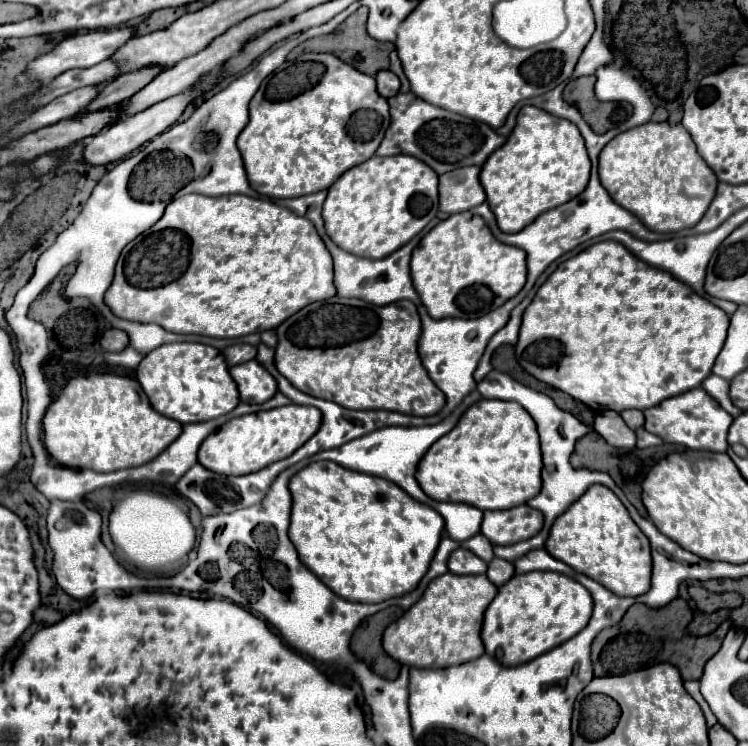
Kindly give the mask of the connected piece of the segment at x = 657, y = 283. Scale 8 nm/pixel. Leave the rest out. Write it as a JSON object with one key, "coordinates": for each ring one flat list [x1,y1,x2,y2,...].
{"coordinates":[[604,240,562,262,540,286,524,312,516,358,528,374,570,394,592,410,646,410,666,398,698,388,712,374,728,324,728,314,690,286,660,268,648,266,624,244]]}

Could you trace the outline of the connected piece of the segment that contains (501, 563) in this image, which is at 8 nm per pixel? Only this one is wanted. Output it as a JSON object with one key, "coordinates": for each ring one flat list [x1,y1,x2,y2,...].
{"coordinates":[[492,558,492,560,488,562,488,572,486,572,486,576,490,578,492,584,502,586,504,582,508,582,508,578,514,576,514,564,508,562,508,560,504,560,504,558]]}

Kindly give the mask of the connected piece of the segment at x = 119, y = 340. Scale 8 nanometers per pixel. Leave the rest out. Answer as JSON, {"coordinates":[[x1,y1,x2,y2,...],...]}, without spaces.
{"coordinates":[[116,328,106,330,106,332,102,334,102,338,100,338,100,346,102,346,102,350,106,350,106,352,120,352,120,350,124,350,128,344,130,344,128,334,126,334,124,330,116,330]]}

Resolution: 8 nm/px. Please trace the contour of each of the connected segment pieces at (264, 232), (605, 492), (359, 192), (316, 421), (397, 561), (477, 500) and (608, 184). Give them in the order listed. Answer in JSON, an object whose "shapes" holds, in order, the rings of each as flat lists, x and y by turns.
{"shapes":[[[186,194,168,204,164,216,150,232,160,232,166,228,180,230,190,238,192,260,188,270,178,280,150,290,128,284,126,276,118,270,104,298,118,318,134,322,154,322,176,334,240,338,252,332,278,328,286,318,290,318,304,306,336,296,336,286,332,282,332,256,328,254,316,228,312,226,312,222,308,222,308,218,302,218,288,208,276,206,274,202,242,194,218,198]],[[590,486,582,498,578,498,564,514,560,514,560,518,556,518,546,550,554,558,572,566,576,572,606,586,616,596,642,596,650,590,650,542,608,486]],[[398,154,398,156,372,156,368,162,354,166,344,172,328,190,324,202,324,222,328,236,342,248,364,258,384,258,410,242,422,228,438,214,438,174,418,158]],[[288,404,274,410,264,410,228,420,220,430,210,434,198,452,198,462,212,472,224,476,242,476,258,472,272,462,284,460,294,454,306,440,310,440,320,426,320,410,314,406]],[[312,462,306,468,302,468,292,480,290,480,290,492,292,492,292,522,290,522,290,540,298,550,300,562,314,572,332,592,336,592,338,596,344,596,344,600,356,600,356,602,384,602,388,598,396,598,396,596,404,596,408,592,412,592,418,582,422,580,422,576,426,574,430,560,434,558,434,552,440,544,442,532,444,532,444,518,440,518,440,514,436,510,432,510,428,504,422,504,418,500,414,500,410,494,404,494,402,488,398,488,394,482,388,482,380,476,370,476,370,474,362,474,362,472,352,472,336,462]],[[480,400,472,404,452,432,436,440,420,460,416,480,424,492,442,502,464,502,480,510,508,510,526,504,540,492,542,486,542,452,534,418,516,402,506,400]],[[648,122,612,138,600,152,600,182,612,200,638,216,654,232,680,232,696,226,714,200,718,178,698,154,682,124]]]}

